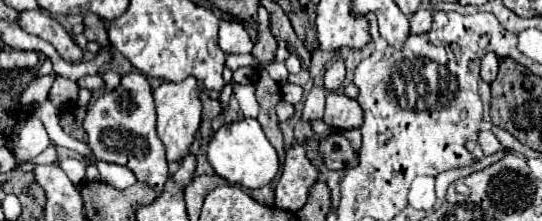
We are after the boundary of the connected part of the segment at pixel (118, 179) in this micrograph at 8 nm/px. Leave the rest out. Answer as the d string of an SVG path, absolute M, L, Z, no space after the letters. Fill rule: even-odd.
M98 161L98 171L100 171L102 181L106 185L112 185L114 189L126 189L136 183L136 175L128 167L122 167L122 165Z

